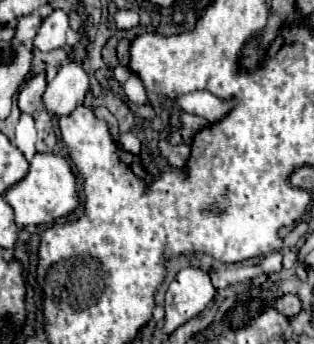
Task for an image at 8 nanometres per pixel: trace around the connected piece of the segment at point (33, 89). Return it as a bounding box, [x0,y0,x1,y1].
[18,73,46,115]

